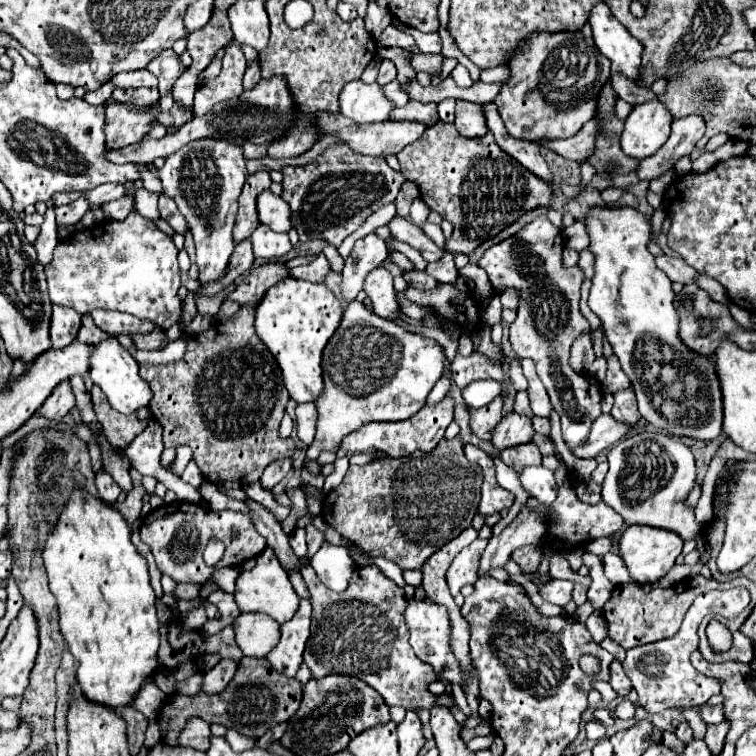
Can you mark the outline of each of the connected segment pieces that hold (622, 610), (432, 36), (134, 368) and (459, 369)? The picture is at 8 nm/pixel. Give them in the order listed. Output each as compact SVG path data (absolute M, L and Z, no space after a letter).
M697 575L697 577L691 577L689 585L683 583L683 585L675 585L675 587L669 587L669 589L655 587L651 593L645 593L637 585L617 585L613 589L611 599L603 607L609 637L619 643L621 647L625 647L625 649L631 649L635 645L655 643L655 641L661 641L661 639L669 639L679 631L687 609L691 607L693 599L701 591L727 589L731 585L743 585L743 577L737 577L731 583L719 583L715 579L705 579L703 575Z
M407 27L403 32L413 35L419 49L423 53L441 53L441 37L439 33L421 33L421 31L415 31L412 27Z
M109 337L95 347L95 351L91 355L89 377L93 379L95 385L99 385L103 389L111 407L119 413L125 413L125 415L129 415L141 407L147 407L153 397L149 383L139 375L139 363L129 355L127 349L123 349L119 345L119 341L115 337Z
M471 353L469 357L459 357L459 361L451 363L451 375L457 383L457 387L463 391L471 381L479 381L479 379L495 379L501 383L501 393L499 397L505 397L509 393L509 389L505 387L505 371L499 363L491 363L489 359L485 359L483 355Z

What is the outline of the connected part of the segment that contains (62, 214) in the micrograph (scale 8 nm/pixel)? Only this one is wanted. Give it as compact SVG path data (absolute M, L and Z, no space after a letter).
M79 197L75 203L69 205L61 205L55 207L55 215L57 215L57 235L59 235L59 243L65 241L69 235L69 227L75 225L77 221L81 221L81 217L87 213L89 205L85 201L85 197Z

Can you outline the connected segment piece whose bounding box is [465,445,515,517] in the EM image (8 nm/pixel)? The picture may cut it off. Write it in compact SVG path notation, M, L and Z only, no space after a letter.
M473 445L465 447L465 455L471 461L475 461L477 465L481 465L483 477L485 477L483 479L483 497L481 497L481 503L479 503L479 513L487 517L487 515L499 513L501 509L509 509L513 505L515 495L497 485L493 461L489 459L489 455L481 455L481 449L477 449Z

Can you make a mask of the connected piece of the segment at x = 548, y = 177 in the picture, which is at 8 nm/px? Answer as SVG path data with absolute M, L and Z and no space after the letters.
M485 103L483 107L485 107L485 115L487 115L487 127L495 135L495 143L501 147L501 151L505 151L509 157L519 161L527 171L531 171L539 179L543 179L547 183L553 183L551 169L543 161L543 157L539 155L537 143L523 141L523 139L513 139L507 133L501 117L497 115L497 107L493 103Z

